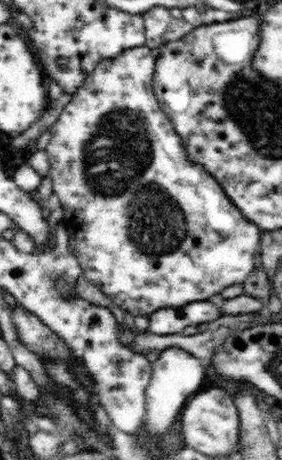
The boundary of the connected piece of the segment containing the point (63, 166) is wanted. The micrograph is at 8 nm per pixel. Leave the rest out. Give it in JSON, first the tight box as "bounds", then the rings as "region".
{"bounds":[46,45,263,317],"region":[[[145,45],[122,51],[115,58],[105,59],[96,64],[95,70],[87,75],[83,84],[73,93],[72,99],[65,105],[57,122],[50,128],[51,139],[46,146],[50,163],[52,187],[57,194],[64,212],[64,224],[71,238],[75,240],[75,248],[81,272],[87,280],[101,292],[105,293],[117,306],[134,317],[149,316],[160,308],[178,307],[190,302],[215,299],[233,284],[243,283],[255,267],[255,250],[260,246],[263,230],[255,223],[244,218],[243,213],[227,198],[219,182],[207,174],[203,167],[188,160],[183,143],[171,124],[169,117],[162,111],[153,90],[152,76],[155,72],[156,56]]]}

